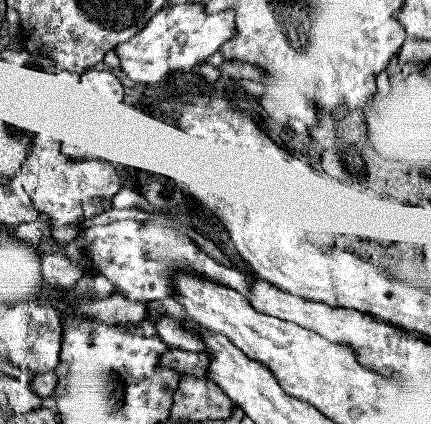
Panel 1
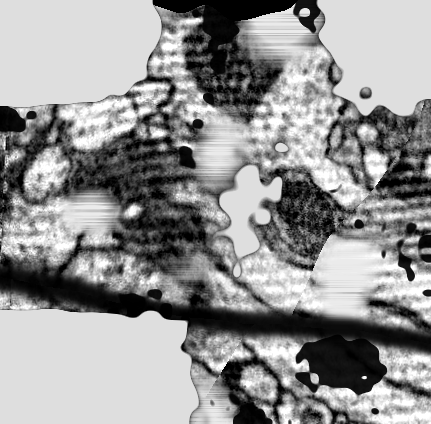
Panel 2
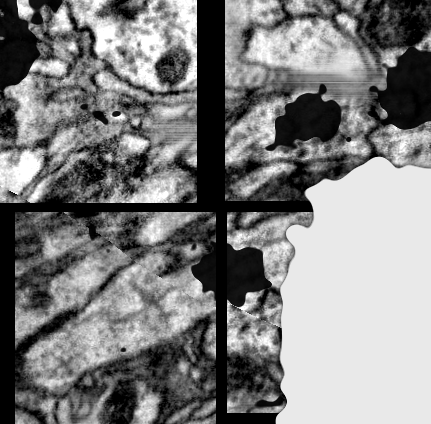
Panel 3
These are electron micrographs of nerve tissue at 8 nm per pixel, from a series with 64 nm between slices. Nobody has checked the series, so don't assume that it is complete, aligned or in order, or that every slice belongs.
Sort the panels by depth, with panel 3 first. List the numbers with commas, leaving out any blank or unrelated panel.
3, 1, 2

